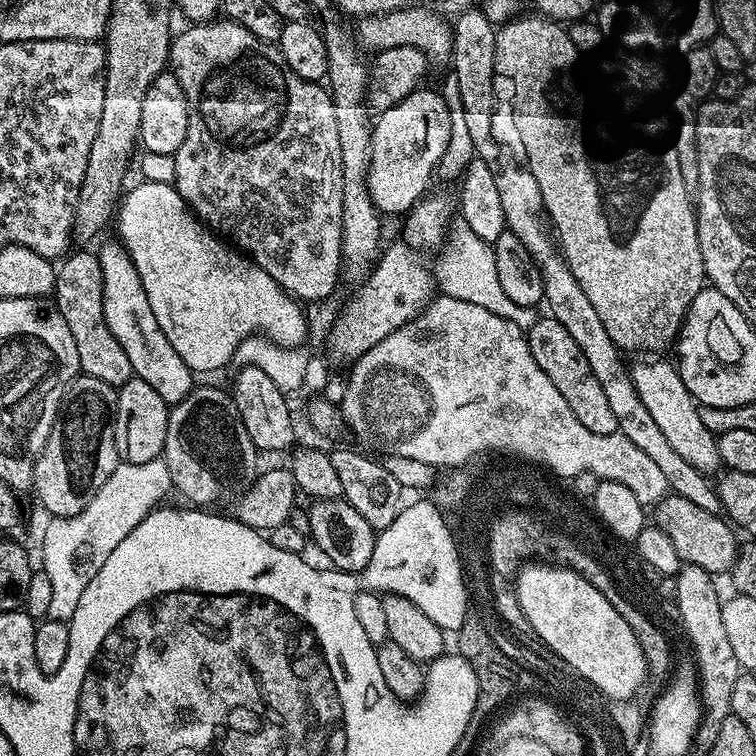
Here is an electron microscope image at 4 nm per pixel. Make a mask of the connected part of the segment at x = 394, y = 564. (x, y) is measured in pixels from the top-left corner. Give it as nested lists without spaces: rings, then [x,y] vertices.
[[[431,499],[405,503],[390,526],[379,529],[374,554],[362,573],[363,587],[377,594],[408,598],[440,628],[459,630],[470,615],[460,551],[444,514]]]

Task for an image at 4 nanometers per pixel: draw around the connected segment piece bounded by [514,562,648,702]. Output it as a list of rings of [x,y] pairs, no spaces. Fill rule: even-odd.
[[[525,563],[515,574],[514,597],[537,639],[572,672],[615,702],[631,699],[647,678],[647,662],[626,619],[609,607],[600,592],[574,569],[550,564]]]

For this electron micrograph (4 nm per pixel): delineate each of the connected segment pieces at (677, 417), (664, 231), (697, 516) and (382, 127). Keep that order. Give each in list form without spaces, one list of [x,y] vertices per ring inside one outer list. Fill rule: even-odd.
[[[644,358],[641,364],[632,364],[630,371],[634,390],[638,390],[638,398],[642,398],[642,406],[654,418],[654,426],[662,429],[662,435],[670,442],[670,447],[679,454],[685,462],[690,462],[694,470],[705,474],[716,474],[722,465],[716,436],[706,426],[700,417],[700,408],[693,400],[690,390],[686,390],[686,382],[682,382],[680,369],[675,363],[667,364],[664,358]]]
[[[533,14],[521,15],[496,28],[494,42],[494,64],[500,64],[500,72],[508,72],[512,80],[516,80],[516,108],[520,108],[520,136],[524,136],[524,144],[528,144],[528,160],[532,160],[532,169],[528,171],[538,182],[538,190],[542,194],[544,211],[550,221],[551,231],[558,241],[561,256],[570,266],[570,274],[578,278],[578,286],[590,298],[594,310],[598,310],[598,318],[602,318],[602,326],[606,326],[606,334],[615,342],[621,353],[644,352],[640,354],[664,354],[664,351],[675,345],[680,328],[684,325],[684,316],[688,313],[690,302],[698,298],[698,294],[706,287],[702,250],[698,246],[698,226],[696,225],[696,209],[690,189],[682,178],[682,170],[678,162],[676,145],[660,133],[660,128],[644,113],[644,108],[628,93],[628,88],[608,68],[600,64],[587,64],[582,53],[570,42],[568,29],[563,23],[549,20],[547,16]]]
[[[675,494],[665,496],[655,505],[654,512],[654,523],[666,530],[674,551],[684,564],[702,566],[702,570],[713,574],[727,573],[731,569],[732,563],[736,561],[738,539],[736,540],[737,533],[733,525],[723,515],[702,510],[699,506],[694,506],[694,502]]]
[[[421,86],[402,102],[379,113],[372,126],[372,149],[368,189],[374,206],[385,217],[412,211],[429,191],[428,183],[437,175],[442,154],[450,140],[450,110],[441,93]],[[428,188],[428,189],[427,189]]]

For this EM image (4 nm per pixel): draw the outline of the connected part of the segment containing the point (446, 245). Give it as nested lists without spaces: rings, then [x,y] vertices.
[[[456,218],[451,221],[440,250],[434,263],[434,279],[437,289],[443,295],[458,298],[462,302],[474,302],[474,306],[483,306],[490,310],[490,314],[498,314],[498,318],[506,318],[519,328],[527,330],[534,326],[538,318],[537,309],[518,306],[518,302],[506,298],[498,282],[498,265],[494,262],[493,245],[482,242],[482,238],[478,238],[478,234],[474,234],[474,230],[470,230],[464,220]]]

